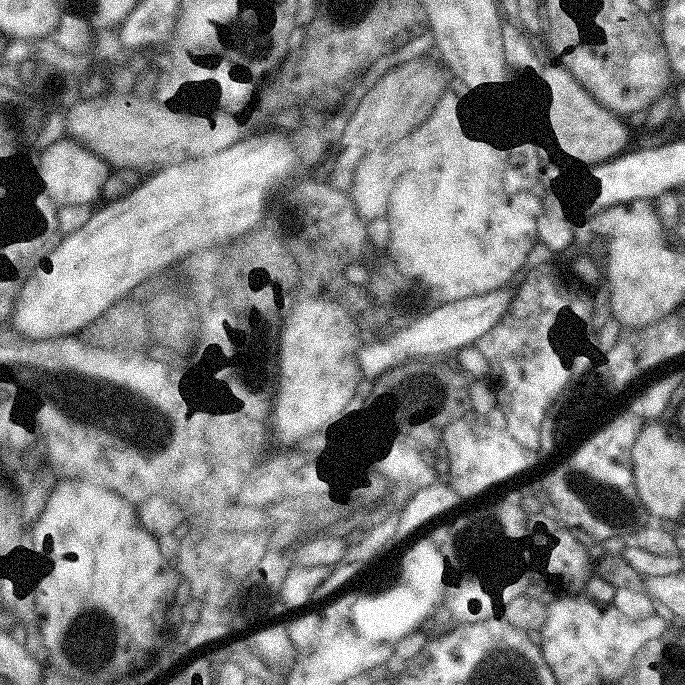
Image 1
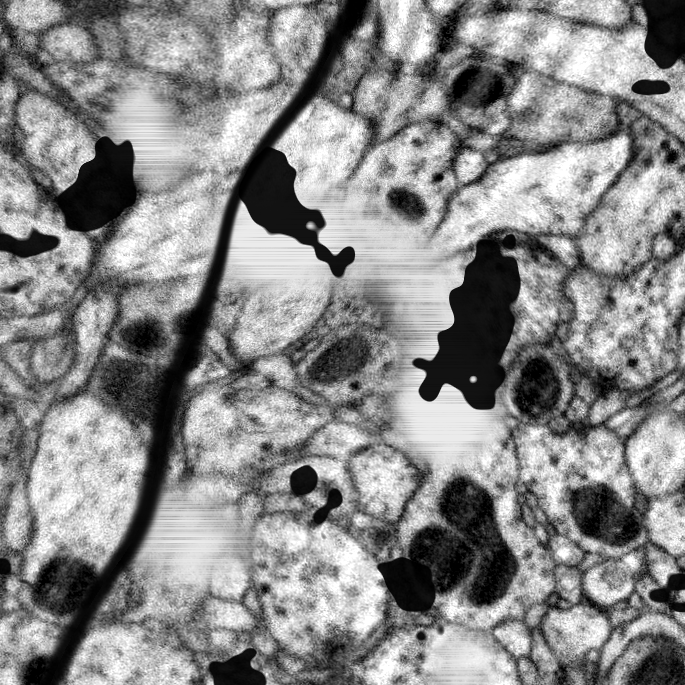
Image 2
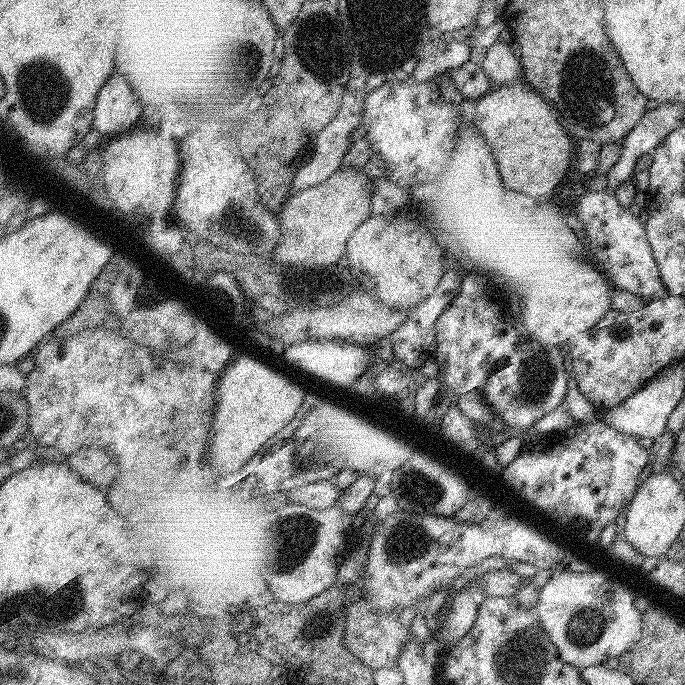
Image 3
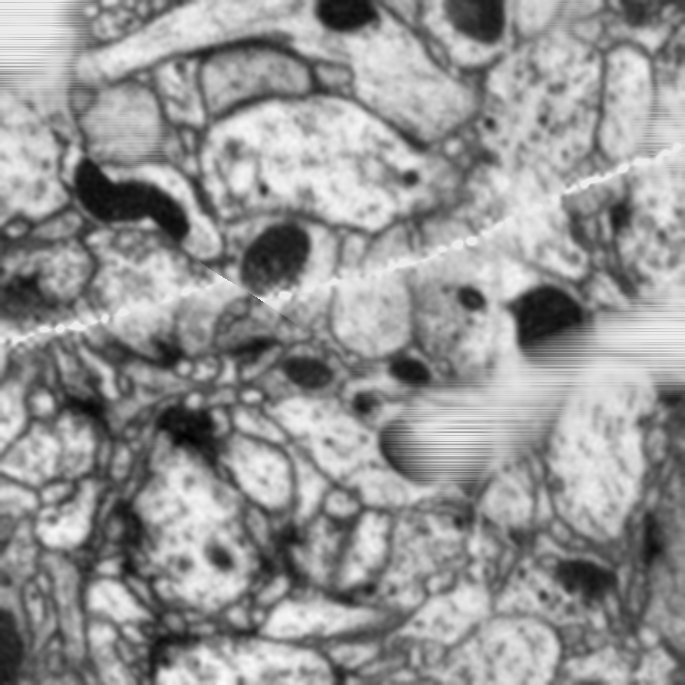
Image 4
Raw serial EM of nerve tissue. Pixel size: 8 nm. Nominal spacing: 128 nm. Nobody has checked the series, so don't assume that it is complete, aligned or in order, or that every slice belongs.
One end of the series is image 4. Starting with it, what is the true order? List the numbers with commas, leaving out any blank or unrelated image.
4, 2, 1, 3

